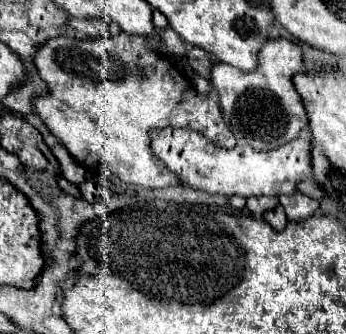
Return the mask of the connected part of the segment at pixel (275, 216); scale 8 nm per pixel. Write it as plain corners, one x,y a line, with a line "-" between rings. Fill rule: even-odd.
277,205
277,207
271,209
271,211
267,211
267,213
263,215
263,219
265,219
275,231
283,231
283,227
287,225
287,215
285,215
285,211
283,211
281,205

